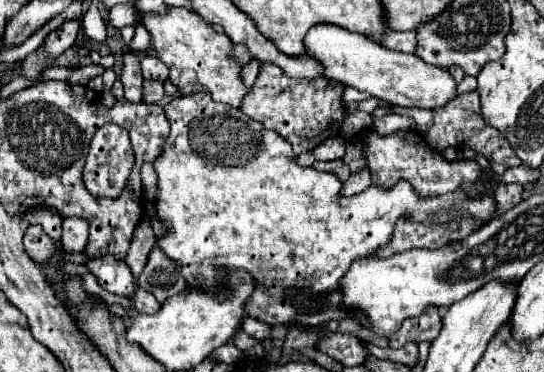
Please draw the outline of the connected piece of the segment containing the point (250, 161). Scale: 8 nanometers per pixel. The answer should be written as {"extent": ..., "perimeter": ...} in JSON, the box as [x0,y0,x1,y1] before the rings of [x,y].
{"extent":[154,92,498,326],"perimeter":[[[198,92],[172,98],[164,110],[170,122],[170,136],[162,156],[154,162],[154,170],[158,174],[158,220],[168,228],[168,236],[160,238],[156,246],[178,264],[186,282],[192,282],[194,274],[202,274],[208,290],[214,282],[214,268],[248,270],[254,280],[258,280],[246,304],[248,316],[268,326],[320,326],[330,320],[350,318],[352,314],[336,310],[340,304],[340,278],[348,272],[352,260],[376,256],[376,252],[392,240],[394,226],[402,216],[424,226],[450,224],[464,216],[486,224],[498,210],[494,188],[490,186],[486,186],[478,198],[472,198],[468,192],[424,198],[412,190],[410,182],[396,182],[392,188],[368,186],[368,190],[360,194],[342,196],[340,190],[344,184],[336,174],[300,166],[288,142],[276,132],[264,130],[254,118],[244,116],[240,108],[218,104],[210,94]]]}

